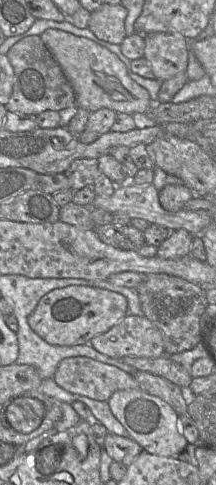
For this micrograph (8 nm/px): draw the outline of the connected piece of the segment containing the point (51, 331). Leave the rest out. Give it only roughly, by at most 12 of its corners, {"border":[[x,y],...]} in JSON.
{"border":[[71,285],[28,324],[50,345],[87,344],[127,314],[122,294]]}

